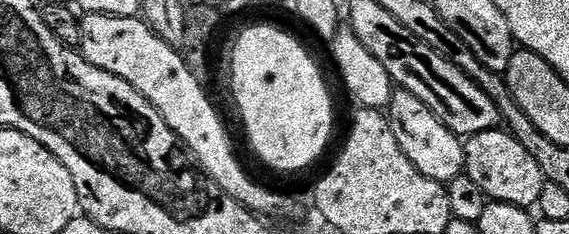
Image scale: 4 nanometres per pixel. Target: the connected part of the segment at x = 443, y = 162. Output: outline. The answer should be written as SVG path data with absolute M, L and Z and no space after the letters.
M403 90L393 91L392 103L386 109L386 115L394 130L394 138L398 138L398 146L402 146L402 154L410 158L410 162L426 178L447 186L454 178L465 175L464 146L465 141L452 132L436 117L414 94Z

